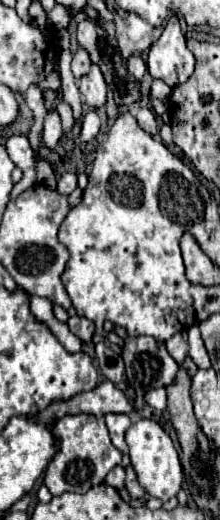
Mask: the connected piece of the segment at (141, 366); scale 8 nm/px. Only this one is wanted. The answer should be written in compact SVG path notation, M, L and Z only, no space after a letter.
M152 336L126 338L122 358L126 364L126 380L136 394L146 394L148 390L172 384L180 368L166 352L164 342L158 342Z

